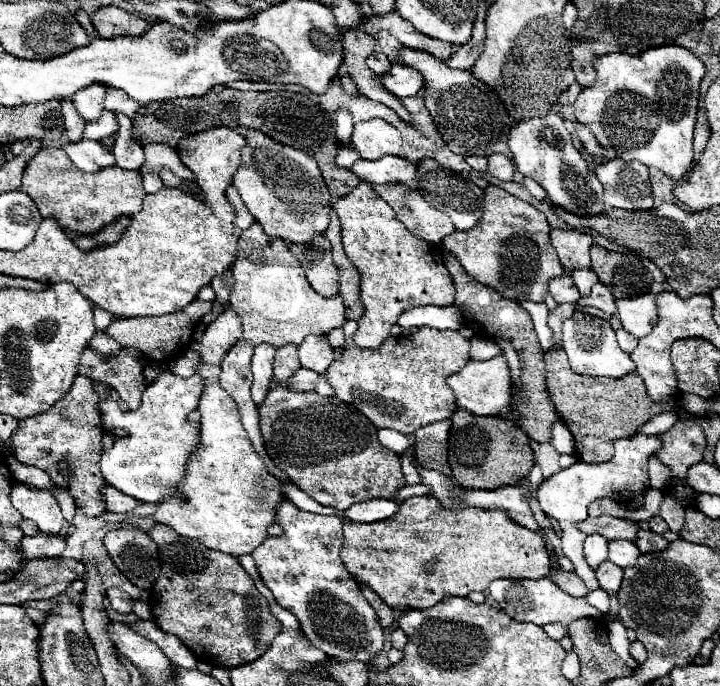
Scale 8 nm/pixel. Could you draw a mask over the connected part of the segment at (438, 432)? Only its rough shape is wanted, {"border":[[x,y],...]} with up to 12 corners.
{"border":[[449,420],[415,432],[421,468],[451,476],[447,464]]}

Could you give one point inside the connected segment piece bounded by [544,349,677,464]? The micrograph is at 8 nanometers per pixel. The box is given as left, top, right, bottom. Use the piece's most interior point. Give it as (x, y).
(598, 411)

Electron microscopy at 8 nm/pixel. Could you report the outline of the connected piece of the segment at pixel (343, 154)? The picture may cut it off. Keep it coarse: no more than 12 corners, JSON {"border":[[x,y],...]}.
{"border":[[353,146],[339,150],[335,158],[343,168],[351,168],[359,160]]}

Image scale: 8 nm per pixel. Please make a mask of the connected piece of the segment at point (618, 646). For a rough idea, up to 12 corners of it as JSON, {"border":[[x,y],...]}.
{"border":[[613,620],[609,624],[609,644],[629,666],[639,664],[629,656],[627,628]]}

